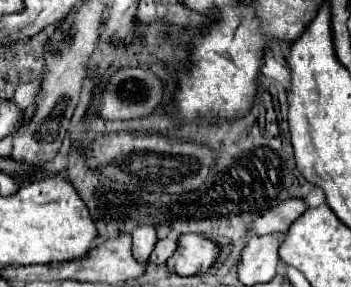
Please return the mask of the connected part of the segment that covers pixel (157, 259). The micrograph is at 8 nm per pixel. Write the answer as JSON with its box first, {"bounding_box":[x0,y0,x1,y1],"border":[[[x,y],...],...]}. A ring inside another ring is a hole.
{"bounding_box":[148,236,178,264],"border":[[[166,236],[156,242],[156,248],[152,250],[148,260],[152,260],[154,264],[162,264],[176,252],[176,248],[178,248],[178,236]]]}

